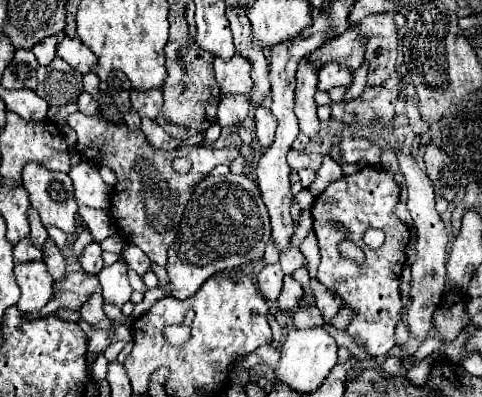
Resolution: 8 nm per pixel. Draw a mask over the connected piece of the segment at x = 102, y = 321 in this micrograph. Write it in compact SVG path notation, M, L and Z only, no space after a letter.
M93 294L89 296L89 300L81 306L81 318L85 322L89 322L91 326L97 326L97 328L111 328L113 322L105 316L103 312L103 296L101 294Z

